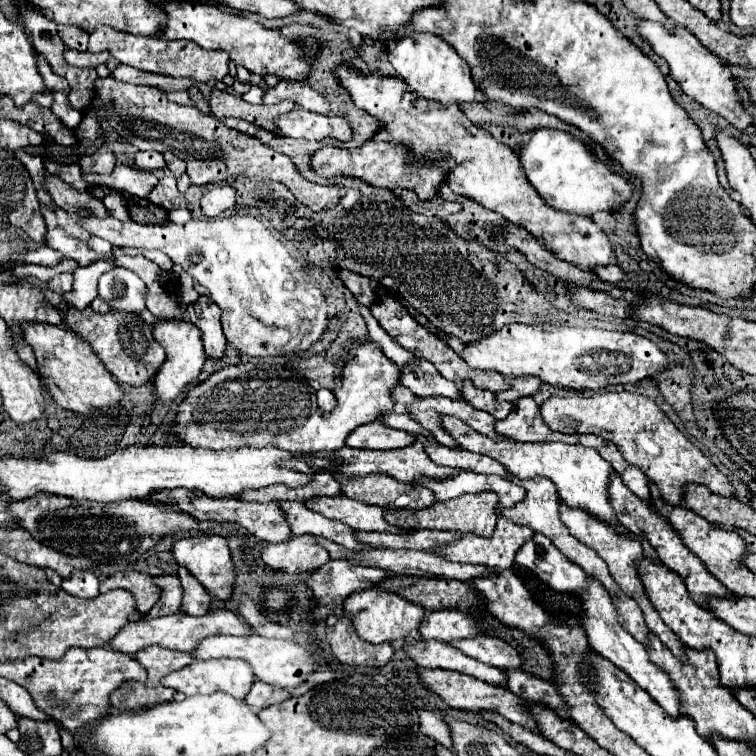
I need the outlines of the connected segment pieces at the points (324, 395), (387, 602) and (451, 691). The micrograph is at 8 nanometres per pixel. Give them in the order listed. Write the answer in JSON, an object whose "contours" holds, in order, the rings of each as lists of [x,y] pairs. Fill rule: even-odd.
{"contours":[[[[320,389],[318,391],[318,407],[322,409],[322,411],[332,411],[334,407],[338,405],[338,401],[336,401],[336,397],[334,397],[334,393],[330,391],[330,389]]],[[[364,589],[364,591],[356,591],[352,593],[346,601],[344,601],[344,613],[350,617],[350,621],[354,623],[356,635],[368,643],[384,643],[384,641],[400,641],[406,637],[420,637],[418,631],[418,623],[424,615],[424,609],[418,605],[408,603],[404,597],[394,595],[394,593],[386,593],[380,589]]],[[[418,669],[418,679],[420,679],[420,683],[426,689],[430,689],[434,695],[442,697],[446,701],[446,705],[450,705],[450,707],[468,709],[468,711],[482,711],[482,709],[496,711],[502,717],[506,717],[508,721],[518,723],[518,725],[522,725],[522,727],[538,733],[538,727],[532,721],[532,715],[524,707],[522,699],[516,697],[516,695],[512,695],[506,687],[494,687],[494,685],[488,685],[488,683],[484,683],[480,679],[474,679],[474,677],[456,673],[456,671],[446,671],[446,669]]]]}

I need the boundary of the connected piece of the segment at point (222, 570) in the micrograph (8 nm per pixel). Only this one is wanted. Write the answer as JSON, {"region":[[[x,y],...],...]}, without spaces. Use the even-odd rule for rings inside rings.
{"region":[[[212,535],[212,537],[188,537],[188,539],[180,539],[176,545],[174,545],[174,557],[178,561],[178,565],[186,567],[188,573],[192,577],[196,577],[206,591],[210,591],[212,597],[216,599],[222,599],[222,601],[228,601],[232,591],[234,591],[234,581],[236,581],[236,567],[232,563],[232,557],[230,557],[230,549],[226,545],[226,539],[224,537],[218,537],[218,535]]]}

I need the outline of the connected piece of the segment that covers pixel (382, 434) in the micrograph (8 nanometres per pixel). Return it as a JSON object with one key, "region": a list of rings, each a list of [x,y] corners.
{"region":[[[372,421],[356,427],[348,435],[348,441],[344,445],[356,447],[356,449],[400,449],[412,441],[416,441],[414,435],[406,431],[390,429],[380,421]]]}

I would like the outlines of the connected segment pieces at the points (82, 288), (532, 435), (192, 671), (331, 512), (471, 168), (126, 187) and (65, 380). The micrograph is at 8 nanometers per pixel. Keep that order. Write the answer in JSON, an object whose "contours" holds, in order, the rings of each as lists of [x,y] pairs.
{"contours":[[[[114,249],[112,255],[108,259],[98,259],[94,263],[90,263],[88,267],[78,267],[74,271],[74,289],[70,293],[64,293],[64,303],[68,305],[76,305],[78,309],[88,307],[96,295],[98,295],[98,279],[104,271],[110,271],[114,267]]],[[[532,397],[514,401],[512,413],[494,423],[494,431],[498,435],[504,435],[512,441],[520,443],[546,443],[546,441],[564,441],[566,437],[562,433],[554,433],[546,427],[546,423],[540,419],[540,407],[530,407],[530,403],[536,403]]],[[[194,659],[188,667],[162,677],[160,683],[184,695],[196,695],[196,693],[210,695],[210,693],[222,691],[236,699],[242,699],[248,693],[248,687],[254,683],[254,675],[252,675],[252,667],[248,667],[248,663],[242,663],[240,659],[210,659],[210,661]]],[[[336,495],[336,497],[316,497],[316,499],[308,499],[304,503],[308,509],[334,519],[334,521],[342,521],[348,527],[352,527],[354,531],[378,531],[378,533],[402,533],[402,529],[392,527],[384,521],[384,509],[380,507],[368,507],[366,503],[348,499],[344,495]]],[[[346,65],[336,67],[336,81],[350,93],[356,107],[378,119],[378,123],[388,131],[390,143],[408,147],[412,155],[420,155],[428,161],[452,157],[456,165],[448,171],[446,183],[456,195],[468,197],[482,207],[500,213],[508,223],[524,227],[548,251],[580,269],[590,271],[594,265],[612,263],[614,249],[606,233],[590,217],[548,207],[526,179],[518,155],[510,147],[498,143],[488,131],[470,123],[460,107],[440,107],[436,101],[416,99],[416,95],[400,87],[398,77]]],[[[118,165],[110,175],[92,175],[90,183],[102,183],[118,191],[126,191],[134,197],[146,197],[156,187],[158,177],[152,171],[142,171],[128,165]]],[[[20,323],[24,341],[34,349],[38,375],[44,387],[50,391],[52,399],[70,411],[76,413],[90,413],[92,409],[102,407],[116,407],[122,399],[122,389],[110,371],[92,355],[90,345],[84,343],[80,337],[64,331],[58,325],[48,323]]]]}

